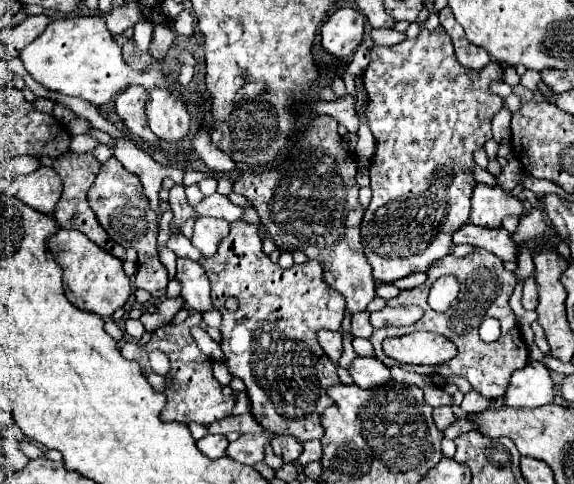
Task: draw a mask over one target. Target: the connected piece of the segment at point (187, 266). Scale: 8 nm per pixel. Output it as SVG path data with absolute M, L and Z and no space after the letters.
M178 258L176 260L176 278L182 284L180 296L186 304L198 312L206 312L212 308L210 302L210 284L204 274L204 268L198 262Z

